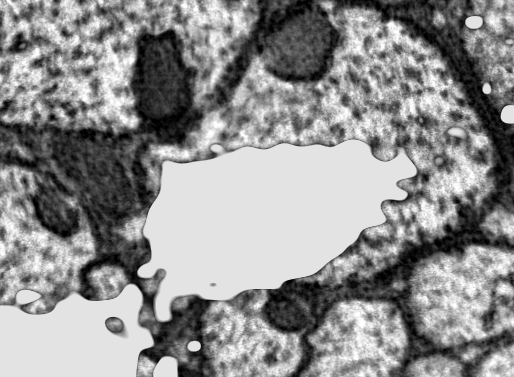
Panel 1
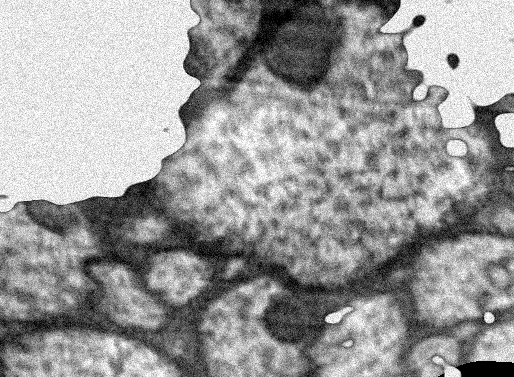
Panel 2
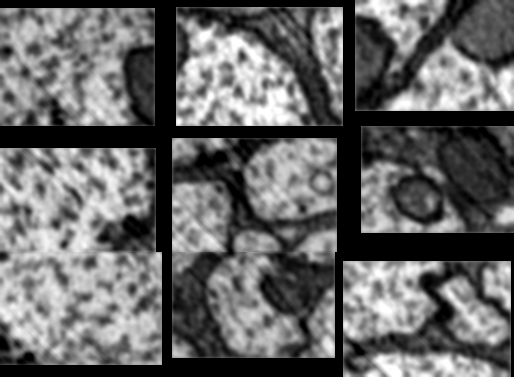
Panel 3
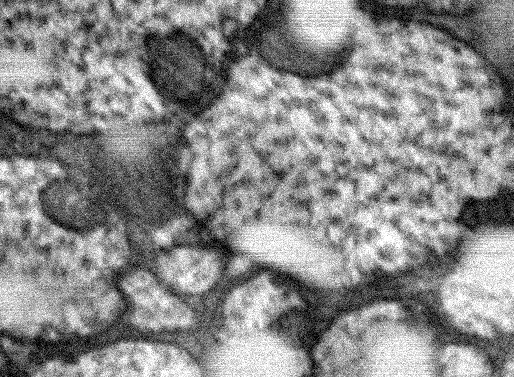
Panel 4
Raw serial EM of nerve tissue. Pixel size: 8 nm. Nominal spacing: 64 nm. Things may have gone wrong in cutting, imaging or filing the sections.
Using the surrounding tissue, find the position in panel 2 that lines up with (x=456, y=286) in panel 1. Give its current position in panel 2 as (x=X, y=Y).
(x=449, y=270)

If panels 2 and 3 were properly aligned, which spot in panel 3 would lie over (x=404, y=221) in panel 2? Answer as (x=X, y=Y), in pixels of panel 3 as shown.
(x=55, y=251)

